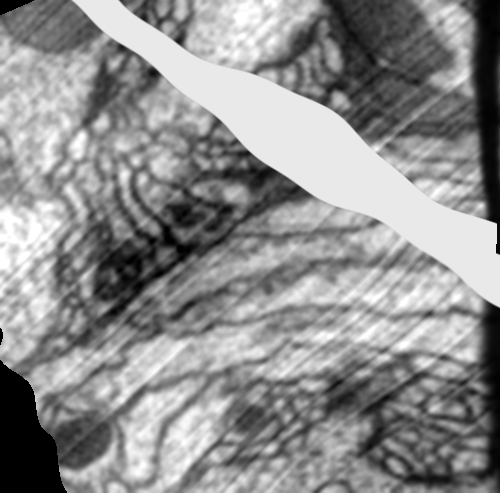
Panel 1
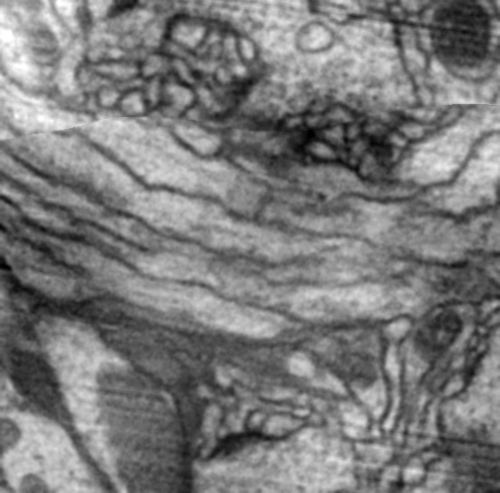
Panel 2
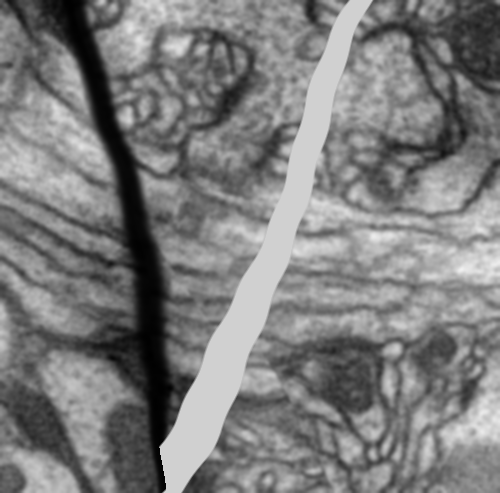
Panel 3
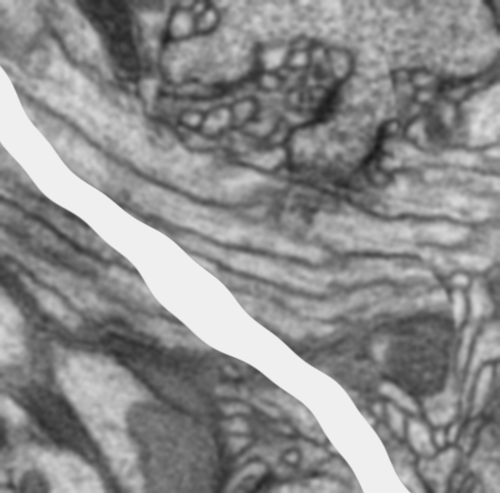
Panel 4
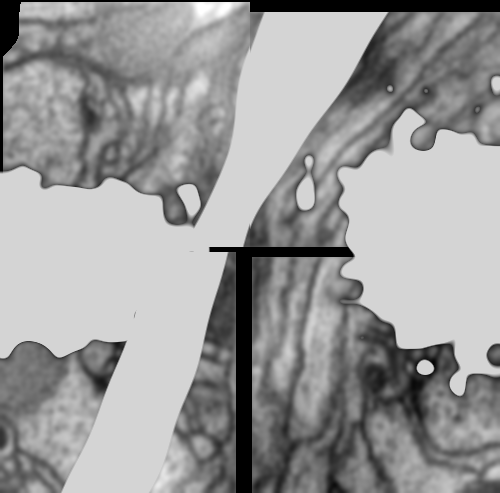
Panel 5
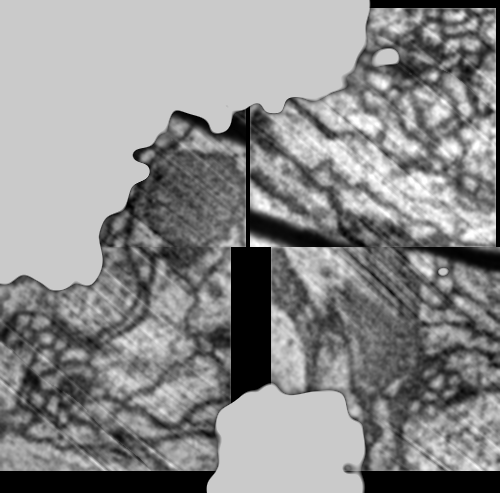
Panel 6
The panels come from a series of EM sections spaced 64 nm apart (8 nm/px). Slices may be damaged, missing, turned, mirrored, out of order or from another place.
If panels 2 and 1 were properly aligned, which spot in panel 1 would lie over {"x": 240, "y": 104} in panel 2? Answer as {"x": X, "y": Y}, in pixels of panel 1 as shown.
{"x": 375, "y": 415}

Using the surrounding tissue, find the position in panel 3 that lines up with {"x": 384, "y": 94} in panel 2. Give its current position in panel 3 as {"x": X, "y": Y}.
{"x": 415, "y": 114}

